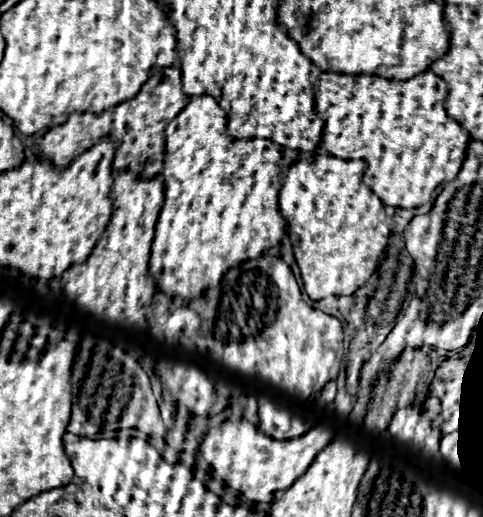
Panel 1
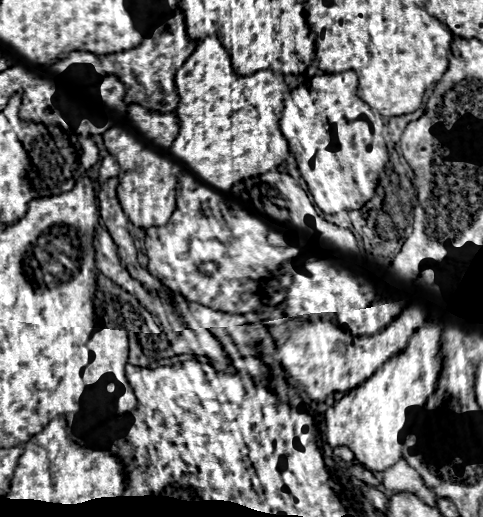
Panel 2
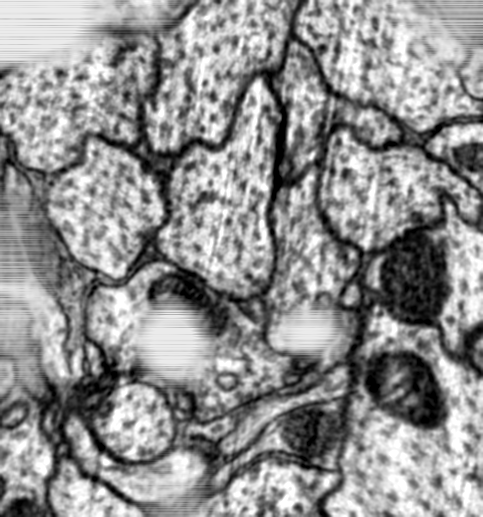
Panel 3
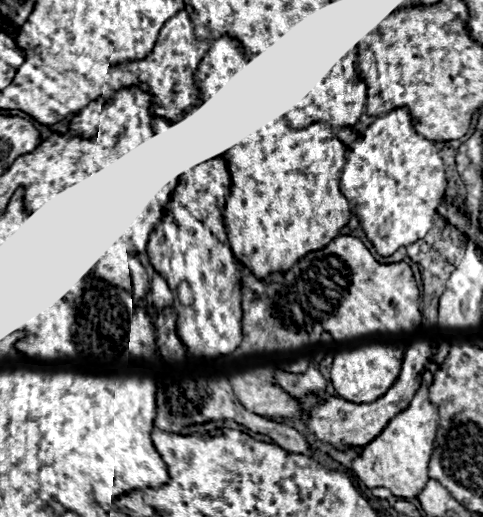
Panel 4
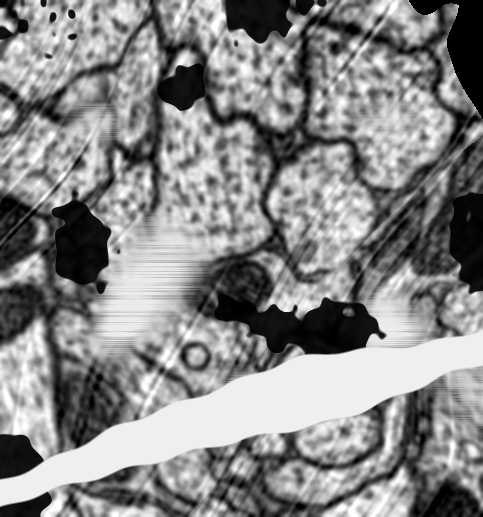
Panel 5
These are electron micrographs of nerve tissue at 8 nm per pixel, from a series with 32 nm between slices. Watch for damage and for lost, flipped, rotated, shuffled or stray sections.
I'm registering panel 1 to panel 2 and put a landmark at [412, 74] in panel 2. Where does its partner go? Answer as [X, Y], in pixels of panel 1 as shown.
[424, 172]

